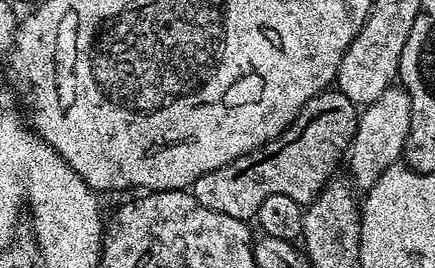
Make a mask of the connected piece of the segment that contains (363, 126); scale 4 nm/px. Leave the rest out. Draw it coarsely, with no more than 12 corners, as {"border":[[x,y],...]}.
{"border":[[400,86],[360,109],[347,153],[354,189],[402,159],[411,100]]}

